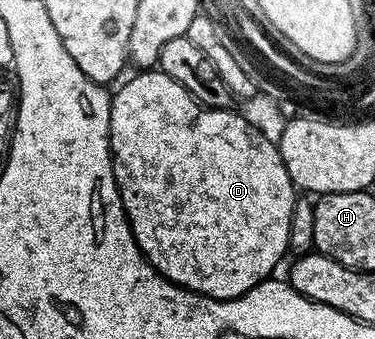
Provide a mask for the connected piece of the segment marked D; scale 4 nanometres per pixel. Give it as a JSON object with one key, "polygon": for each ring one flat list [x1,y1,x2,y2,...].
{"polygon":[[139,71,132,81,127,81,119,90,114,90,111,98,111,170,115,176,115,186,119,189,119,198,131,224,131,230,139,249,162,277,175,285,182,285,204,297,215,297,218,301,227,301,248,293,254,285,268,280,279,265,279,260,289,249,289,223,293,207,297,200,295,184,291,182,285,163,279,154,276,142,265,139,257,128,246,121,242,112,231,109,209,109,200,105,195,97,181,83,160,71]]}

